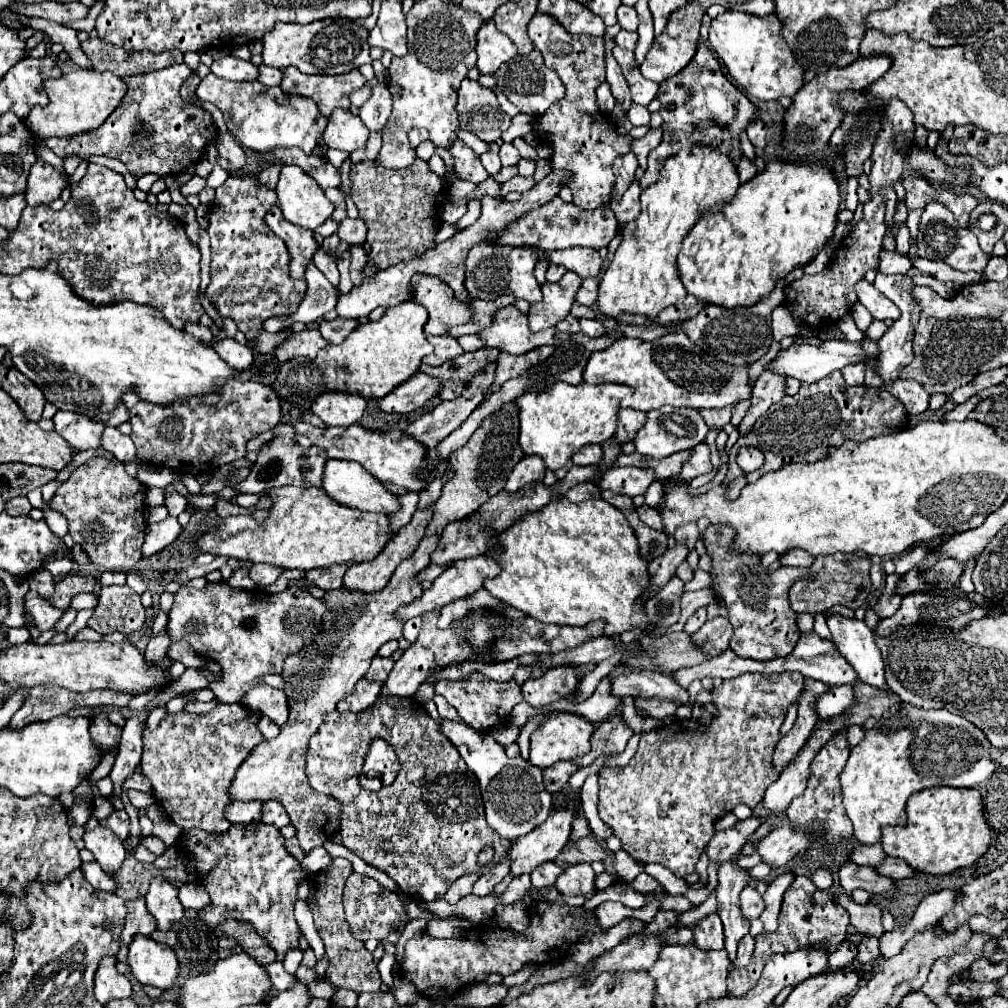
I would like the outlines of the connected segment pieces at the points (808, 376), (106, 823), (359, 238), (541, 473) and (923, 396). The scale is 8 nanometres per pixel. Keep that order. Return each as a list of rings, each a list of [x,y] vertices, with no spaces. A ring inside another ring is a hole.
[[[833,339],[833,341],[825,341],[819,347],[809,345],[809,343],[791,345],[791,347],[779,351],[779,355],[765,369],[773,371],[777,375],[783,375],[783,377],[793,377],[801,383],[815,383],[815,381],[821,381],[823,377],[827,377],[835,369],[843,369],[849,363],[863,361],[863,357],[865,357],[865,351],[861,349],[861,343],[849,343],[849,341],[835,341]]]
[[[113,811],[107,819],[101,821],[103,827],[109,827],[113,833],[117,833],[121,839],[127,837],[129,833],[129,817],[125,811]]]
[[[345,219],[339,225],[337,235],[341,237],[341,241],[349,243],[349,245],[363,245],[365,243],[365,235],[367,235],[367,225],[361,219]]]
[[[529,455],[529,457],[523,457],[511,471],[509,479],[507,479],[507,485],[505,489],[515,493],[519,489],[523,489],[525,485],[535,485],[539,481],[543,481],[545,477],[545,465],[539,457],[535,455]]]
[[[897,379],[891,385],[885,385],[885,389],[905,405],[909,415],[919,415],[929,407],[929,395],[917,381]]]

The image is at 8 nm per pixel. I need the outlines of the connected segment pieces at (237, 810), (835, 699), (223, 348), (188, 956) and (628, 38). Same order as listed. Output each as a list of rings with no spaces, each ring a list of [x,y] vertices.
[[[233,801],[231,805],[227,805],[225,817],[235,825],[235,823],[253,823],[259,819],[261,813],[261,803],[259,801]]]
[[[851,685],[831,687],[815,705],[819,719],[835,717],[855,703],[854,690]]]
[[[223,339],[213,347],[233,369],[249,369],[255,363],[253,351],[247,345],[239,345],[235,339]]]
[[[183,917],[169,931],[155,929],[151,937],[167,943],[175,951],[179,965],[189,973],[211,971],[217,963],[217,937],[199,917]]]
[[[621,29],[617,35],[615,35],[615,43],[619,45],[619,47],[627,47],[627,49],[635,49],[635,43],[637,43],[637,33],[633,31],[625,31],[625,29]]]

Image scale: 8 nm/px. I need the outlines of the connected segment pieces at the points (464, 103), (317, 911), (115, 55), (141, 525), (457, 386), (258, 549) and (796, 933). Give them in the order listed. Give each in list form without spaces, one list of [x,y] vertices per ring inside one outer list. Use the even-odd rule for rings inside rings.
[[[465,77],[459,87],[455,109],[459,113],[459,127],[475,133],[487,143],[497,141],[511,125],[511,117],[501,111],[495,93],[469,77]]]
[[[335,859],[329,863],[329,867],[325,871],[313,873],[309,877],[309,899],[307,905],[315,917],[315,927],[323,939],[325,945],[325,953],[329,957],[329,969],[327,969],[327,979],[337,985],[337,987],[345,987],[351,989],[355,993],[363,993],[363,991],[379,991],[381,987],[381,977],[377,971],[377,965],[373,963],[373,955],[365,949],[365,945],[355,939],[349,931],[349,925],[345,921],[345,913],[343,913],[343,905],[341,905],[341,897],[343,897],[343,885],[345,879],[351,873],[351,863],[347,859]]]
[[[87,39],[81,43],[81,49],[89,57],[95,71],[99,73],[109,71],[117,77],[143,75],[183,61],[183,53],[177,49],[171,51],[171,57],[169,53],[147,53],[147,51],[131,53],[123,47],[105,43],[101,39]]]
[[[93,457],[89,463],[77,467],[71,477],[59,485],[57,495],[51,499],[51,509],[67,517],[73,541],[95,565],[111,571],[129,571],[141,559],[141,545],[147,529],[143,499],[143,483],[129,477],[121,461]]]
[[[487,347],[477,353],[463,353],[439,367],[419,365],[419,371],[439,379],[439,383],[441,383],[439,397],[441,399],[453,399],[465,389],[465,385],[471,381],[471,377],[475,373],[479,373],[487,363],[497,361],[497,357],[499,357],[499,351]],[[451,379],[453,379],[453,389],[451,389]]]
[[[279,487],[271,489],[269,497],[273,499],[273,507],[269,509],[265,527],[261,527],[251,515],[221,519],[219,529],[205,533],[199,539],[199,549],[211,555],[309,571],[335,563],[373,561],[395,535],[387,515],[343,507],[337,501],[331,501],[331,497],[319,487]]]
[[[795,877],[791,887],[785,891],[781,903],[778,929],[773,933],[763,931],[762,935],[756,937],[753,959],[747,967],[729,971],[727,977],[729,993],[735,997],[743,997],[745,993],[749,993],[759,981],[765,961],[773,954],[793,952],[800,948],[813,948],[823,939],[829,941],[829,951],[835,951],[839,943],[845,941],[847,927],[849,927],[849,913],[841,905],[827,901],[827,891],[819,891],[809,877]]]

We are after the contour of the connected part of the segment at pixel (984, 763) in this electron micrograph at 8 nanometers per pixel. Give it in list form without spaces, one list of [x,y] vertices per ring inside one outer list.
[[[903,701],[893,705],[873,729],[865,731],[865,739],[851,749],[849,761],[841,773],[843,805],[849,819],[853,821],[857,841],[861,841],[863,845],[873,845],[879,843],[883,825],[907,825],[905,803],[913,793],[935,785],[975,787],[989,779],[1001,767],[997,761],[991,759],[989,747],[991,745],[983,731],[959,715],[953,715],[949,711],[927,711]]]

